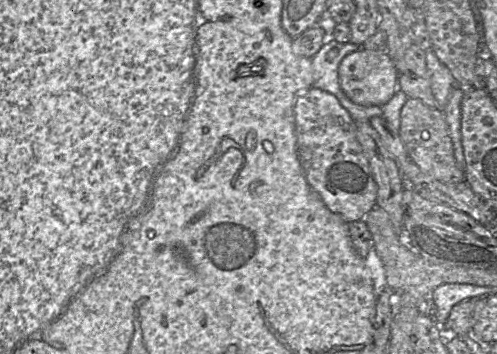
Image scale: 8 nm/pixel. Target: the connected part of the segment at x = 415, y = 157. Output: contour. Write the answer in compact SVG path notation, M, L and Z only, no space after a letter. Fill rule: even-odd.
M408 98L400 112L398 136L411 160L425 174L444 183L464 181L464 171L458 167L454 158L447 123L441 110L427 106L420 99Z

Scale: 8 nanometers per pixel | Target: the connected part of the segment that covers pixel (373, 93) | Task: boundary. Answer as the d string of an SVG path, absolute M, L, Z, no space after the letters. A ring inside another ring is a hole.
M359 47L342 59L338 67L338 76L345 95L353 103L362 106L383 106L398 89L397 70L387 52Z

